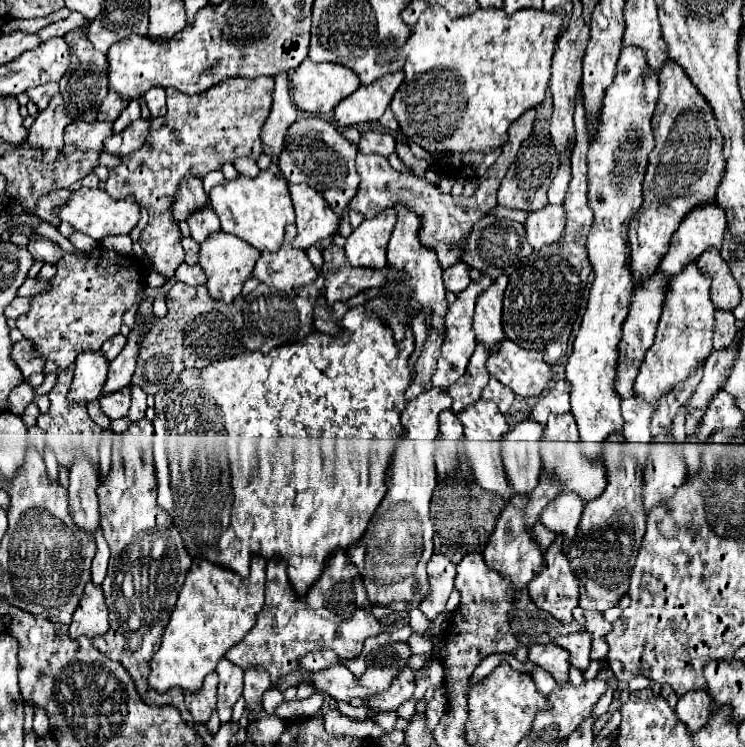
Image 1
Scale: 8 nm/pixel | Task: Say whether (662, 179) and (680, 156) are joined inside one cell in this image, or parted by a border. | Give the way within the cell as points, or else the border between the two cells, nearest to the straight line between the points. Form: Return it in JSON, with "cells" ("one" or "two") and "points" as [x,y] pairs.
{"cells":"one","points":[[669,167]]}

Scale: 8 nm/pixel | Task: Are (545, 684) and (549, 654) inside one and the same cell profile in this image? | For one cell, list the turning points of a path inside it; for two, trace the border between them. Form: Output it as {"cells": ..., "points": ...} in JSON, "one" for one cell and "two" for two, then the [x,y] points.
{"cells":"two","points":[[537,667],[541,667],[543,670],[545,670],[545,672],[548,672],[555,679],[555,682],[558,685]]}

